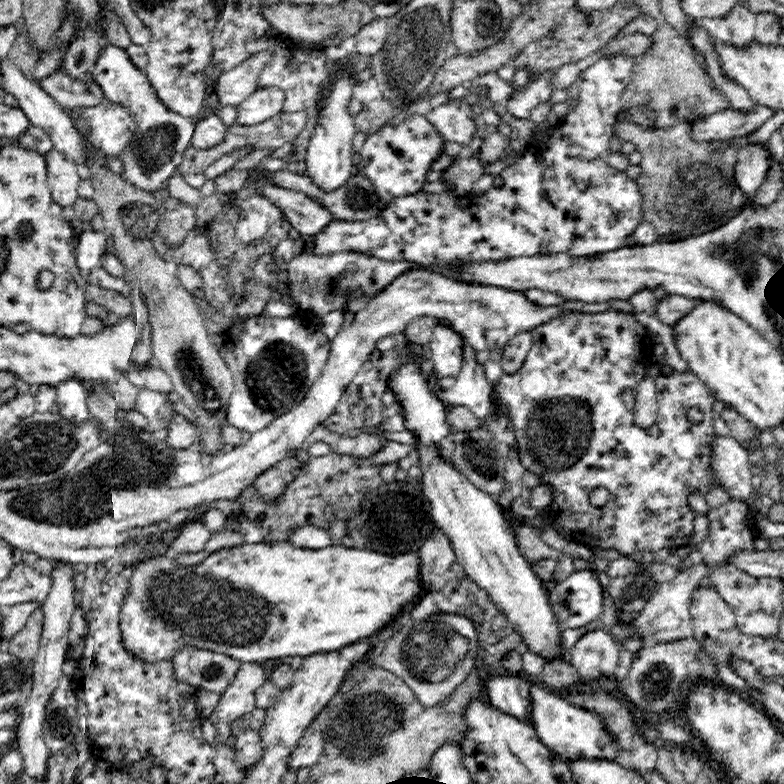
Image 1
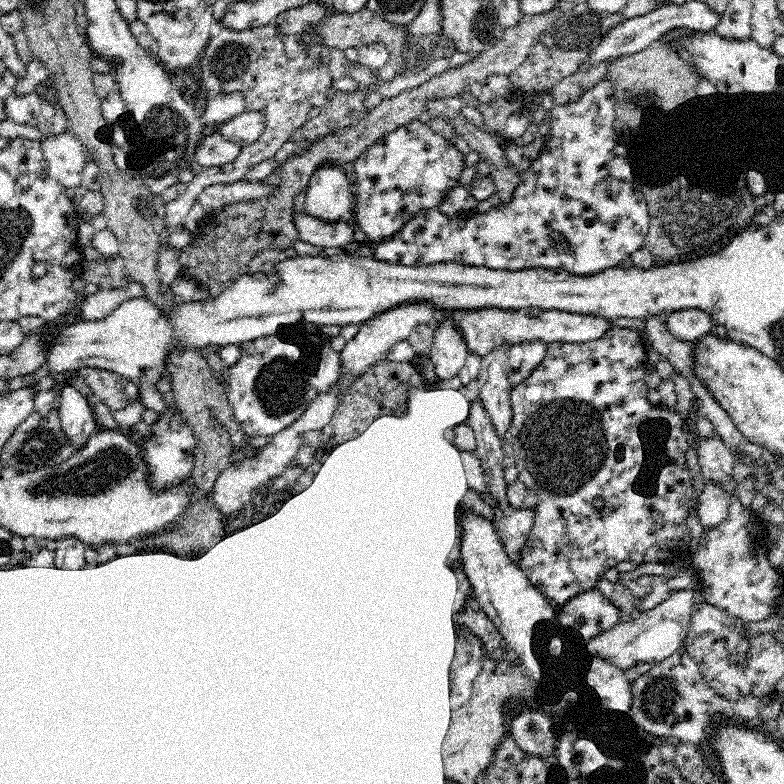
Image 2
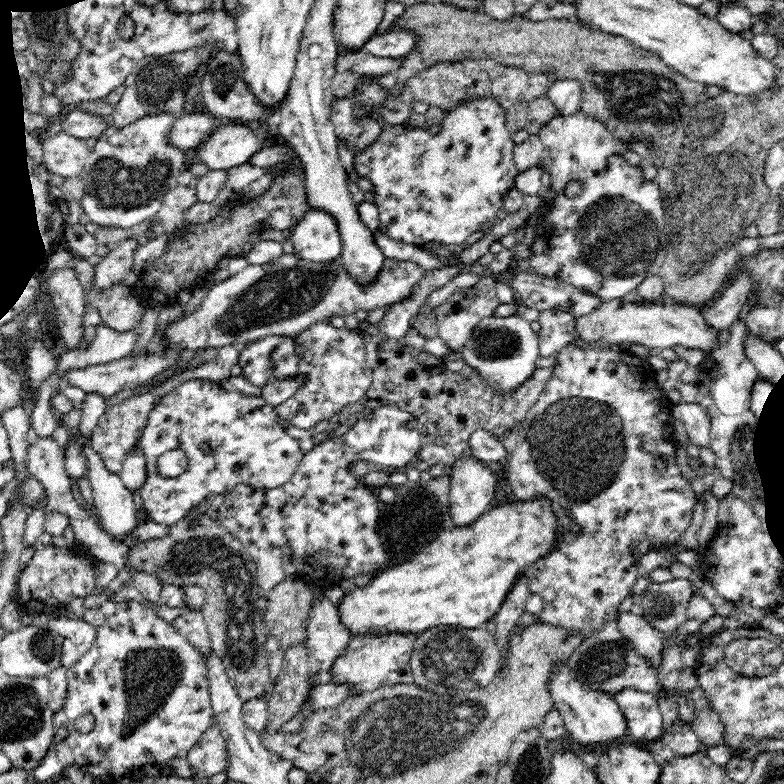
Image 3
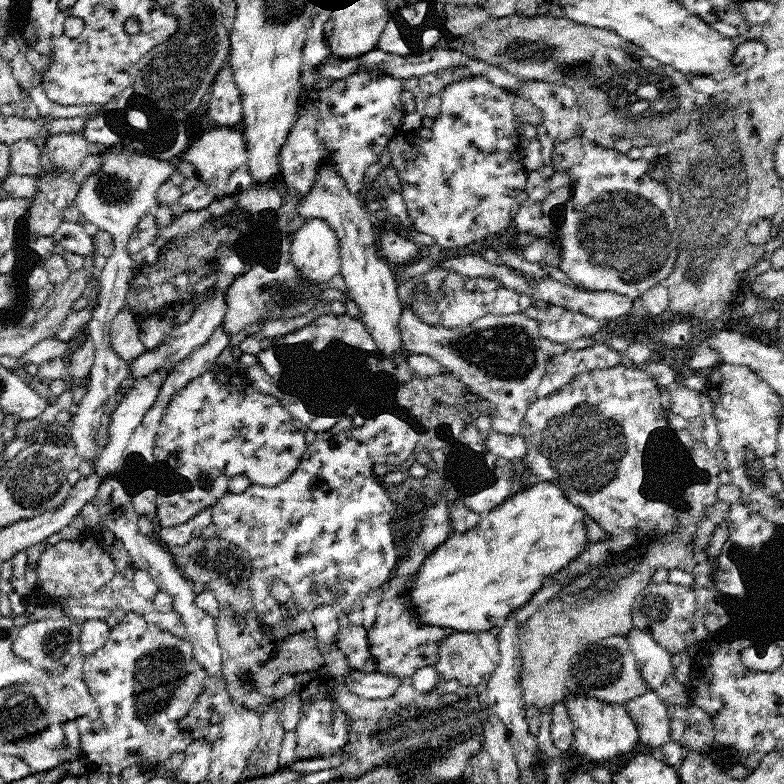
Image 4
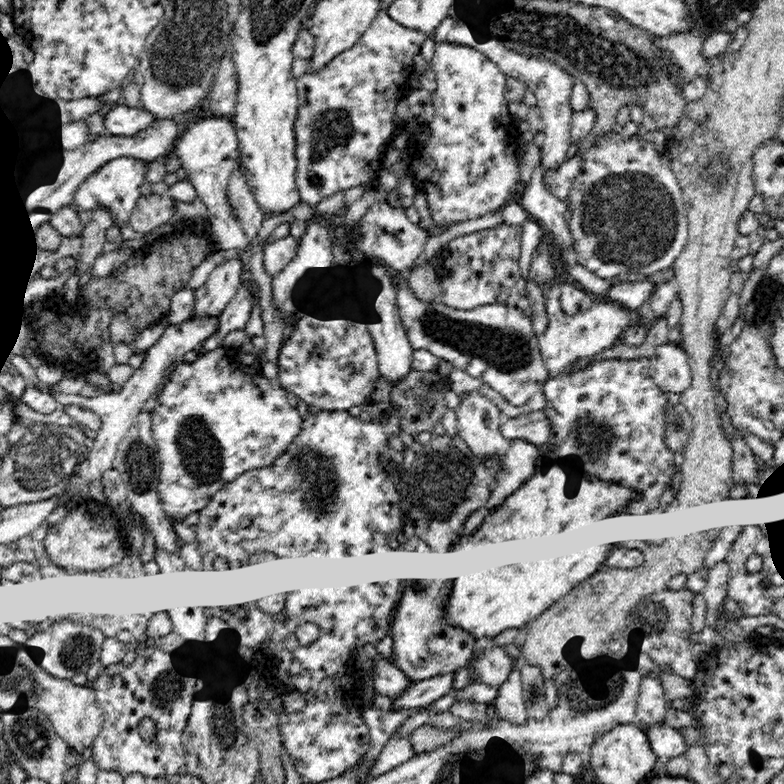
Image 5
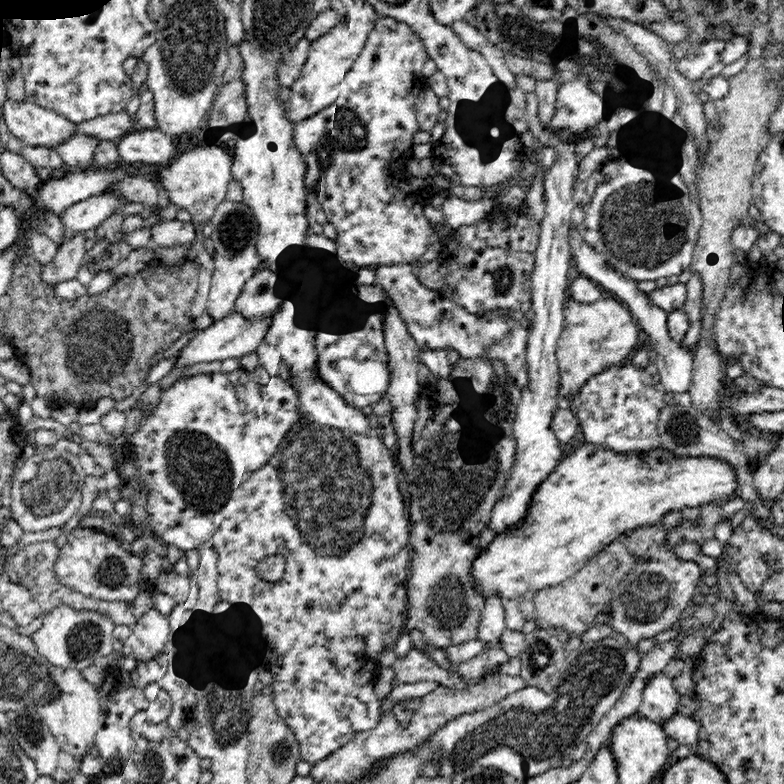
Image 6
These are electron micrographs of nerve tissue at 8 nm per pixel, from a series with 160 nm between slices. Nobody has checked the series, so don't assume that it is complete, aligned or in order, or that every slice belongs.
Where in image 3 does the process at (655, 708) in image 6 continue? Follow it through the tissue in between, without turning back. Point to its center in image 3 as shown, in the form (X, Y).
(637, 630)

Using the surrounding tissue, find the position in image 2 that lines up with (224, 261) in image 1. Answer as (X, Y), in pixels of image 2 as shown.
(221, 274)

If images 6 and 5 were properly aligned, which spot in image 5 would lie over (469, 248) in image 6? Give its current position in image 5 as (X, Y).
(464, 246)

